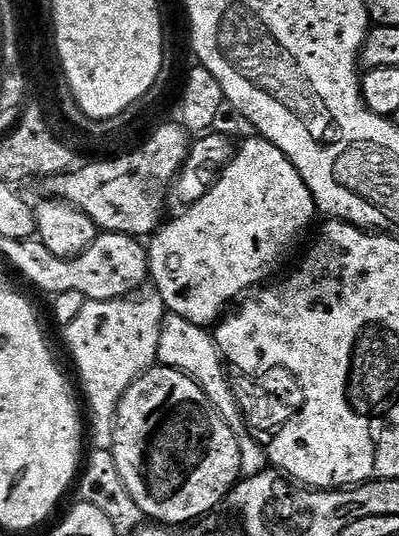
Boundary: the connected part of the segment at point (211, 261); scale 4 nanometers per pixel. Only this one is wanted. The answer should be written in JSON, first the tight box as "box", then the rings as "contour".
{"box":[149,138,317,328],"contour":[[[262,138],[254,139],[255,140],[245,141],[243,145],[240,143],[238,147],[236,147],[235,156],[231,160],[231,165],[219,175],[219,181],[207,191],[205,198],[201,198],[196,204],[190,205],[186,210],[180,211],[183,213],[181,213],[176,220],[168,219],[149,240],[149,280],[155,291],[158,292],[159,297],[163,299],[164,309],[166,309],[170,315],[185,318],[189,322],[193,322],[202,328],[214,325],[216,321],[228,311],[227,303],[229,303],[230,300],[236,299],[235,301],[238,301],[240,297],[250,293],[256,286],[270,281],[272,279],[271,271],[294,250],[295,243],[306,234],[307,227],[314,222],[315,216],[317,217],[315,200],[311,197],[311,191],[305,186],[301,174],[293,166],[293,162],[289,162],[289,158],[285,158],[285,154],[281,154],[281,150],[277,150],[277,146],[273,146],[268,140]]]}

